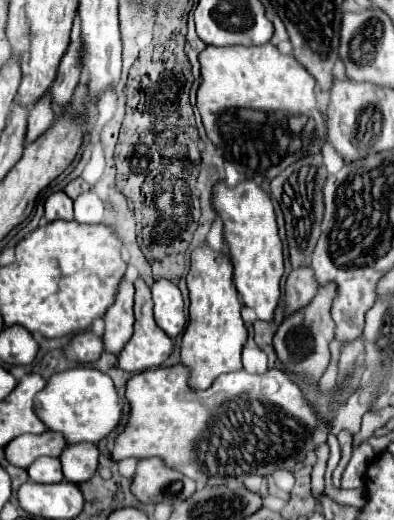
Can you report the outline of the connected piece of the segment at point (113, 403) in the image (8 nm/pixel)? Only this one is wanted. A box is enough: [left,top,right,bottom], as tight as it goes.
[36,365,122,443]

